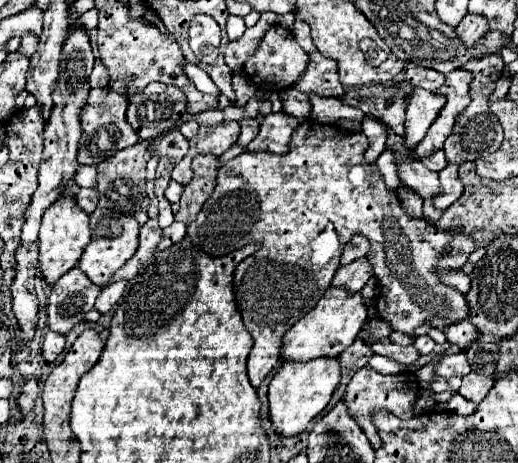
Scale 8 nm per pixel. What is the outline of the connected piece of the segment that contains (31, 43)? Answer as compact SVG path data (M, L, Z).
M26 34L24 40L22 40L22 46L18 48L18 52L22 52L24 56L32 56L36 52L36 46L38 46L38 40L32 36L32 34Z

